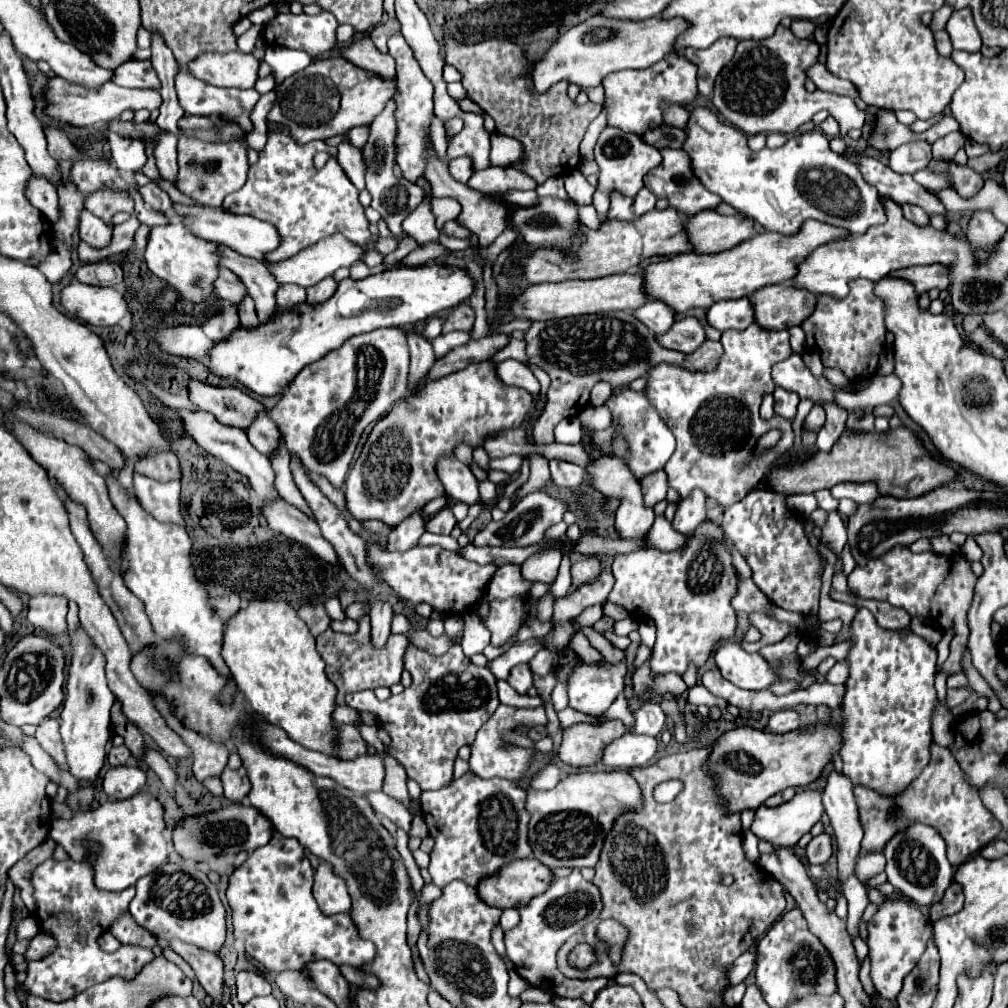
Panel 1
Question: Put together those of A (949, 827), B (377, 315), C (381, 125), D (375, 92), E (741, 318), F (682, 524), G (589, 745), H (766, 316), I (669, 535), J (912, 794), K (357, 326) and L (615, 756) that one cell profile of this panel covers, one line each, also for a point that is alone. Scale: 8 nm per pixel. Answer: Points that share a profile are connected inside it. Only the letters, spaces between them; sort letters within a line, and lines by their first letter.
A J
B K
C
D
E
F
G
H
I
L

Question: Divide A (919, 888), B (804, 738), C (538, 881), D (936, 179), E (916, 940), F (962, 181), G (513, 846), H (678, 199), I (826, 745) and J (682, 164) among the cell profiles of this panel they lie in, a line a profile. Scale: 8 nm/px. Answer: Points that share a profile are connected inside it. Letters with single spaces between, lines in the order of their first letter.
A
B I
C
D
E
F
G
H J

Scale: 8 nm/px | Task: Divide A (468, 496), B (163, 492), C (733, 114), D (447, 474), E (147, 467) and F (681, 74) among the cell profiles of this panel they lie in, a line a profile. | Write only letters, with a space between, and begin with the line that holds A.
A D
B
C
E
F

